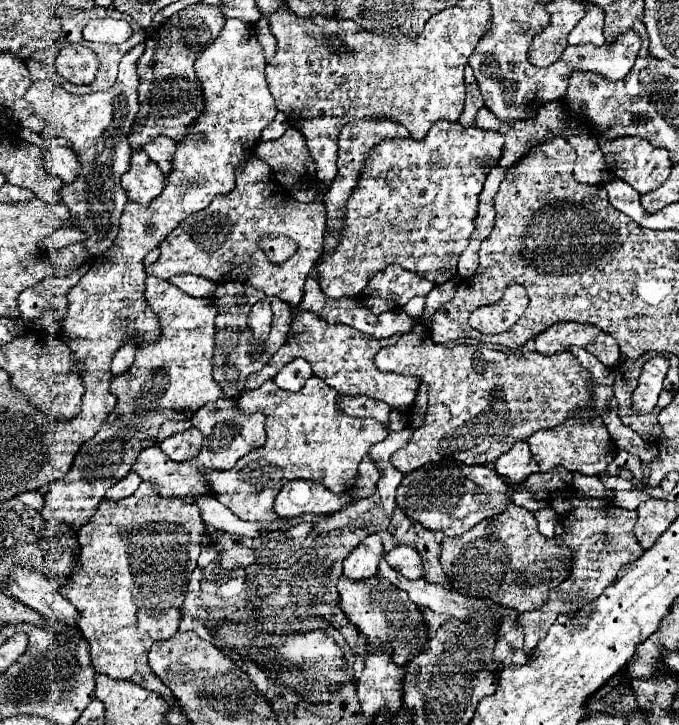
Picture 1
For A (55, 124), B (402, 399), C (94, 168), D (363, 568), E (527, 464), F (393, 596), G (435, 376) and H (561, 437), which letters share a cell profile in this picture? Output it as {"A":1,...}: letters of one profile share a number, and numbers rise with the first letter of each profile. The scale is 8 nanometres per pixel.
{"A":1,"B":2,"C":1,"D":3,"E":4,"F":5,"G":6,"H":7}

